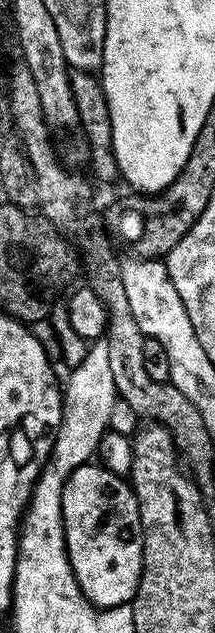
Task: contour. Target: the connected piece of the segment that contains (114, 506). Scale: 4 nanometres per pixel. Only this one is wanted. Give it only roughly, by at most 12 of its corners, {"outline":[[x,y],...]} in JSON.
{"outline":[[107,467],[64,485],[66,555],[99,609],[142,576],[133,486]]}

